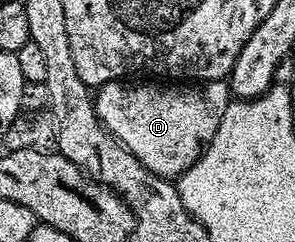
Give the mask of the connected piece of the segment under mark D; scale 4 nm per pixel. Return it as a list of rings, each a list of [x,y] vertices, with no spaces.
[[[130,80],[105,82],[97,87],[94,94],[94,107],[98,119],[108,128],[116,140],[120,140],[152,173],[162,178],[177,179],[202,155],[206,145],[216,136],[216,128],[220,128],[220,120],[224,120],[224,112],[230,107],[232,95],[225,81],[204,82],[201,84],[162,84],[166,86],[149,86],[146,82],[138,82],[133,86]]]

